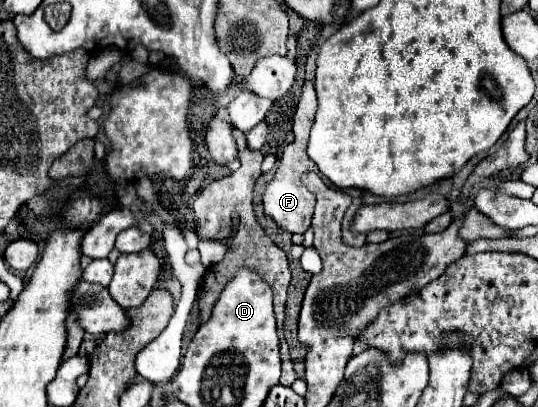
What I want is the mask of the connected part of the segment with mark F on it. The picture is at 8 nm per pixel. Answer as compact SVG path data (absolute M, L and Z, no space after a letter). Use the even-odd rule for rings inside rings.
M304 82L304 88L302 88L302 98L298 102L298 110L296 110L296 116L294 116L294 142L286 146L284 150L284 156L280 160L280 166L272 178L272 182L266 186L264 194L262 194L262 206L264 206L264 212L284 230L288 232L298 232L298 234L304 234L308 228L310 228L310 222L312 222L312 210L314 210L314 194L302 186L302 180L300 176L304 172L318 172L316 164L308 158L306 154L306 144L308 144L308 134L310 134L310 128L312 128L312 122L314 122L314 114L316 114L316 92L314 92L314 84L312 82Z

